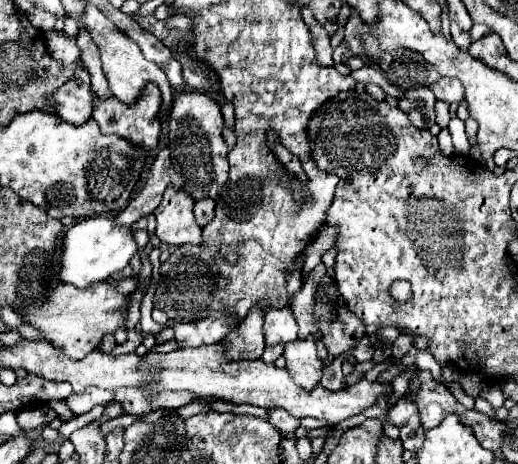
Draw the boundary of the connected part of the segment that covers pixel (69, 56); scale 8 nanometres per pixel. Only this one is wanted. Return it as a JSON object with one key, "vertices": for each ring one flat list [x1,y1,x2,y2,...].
{"vertices":[[47,32,47,48,49,48,49,54,61,62,63,66,69,66,73,64,77,58,79,58,79,46,75,40,69,40,65,38,65,34,57,34,57,32]]}

